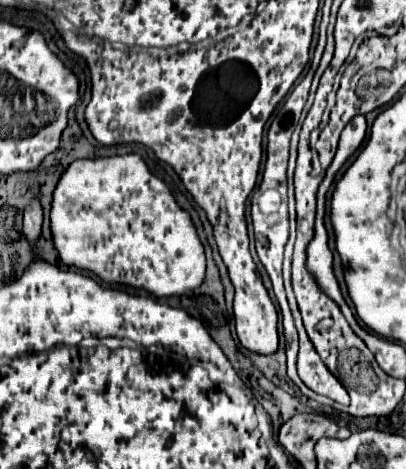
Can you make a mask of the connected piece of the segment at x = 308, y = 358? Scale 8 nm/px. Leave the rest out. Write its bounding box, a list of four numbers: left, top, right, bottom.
[296,317,350,405]

